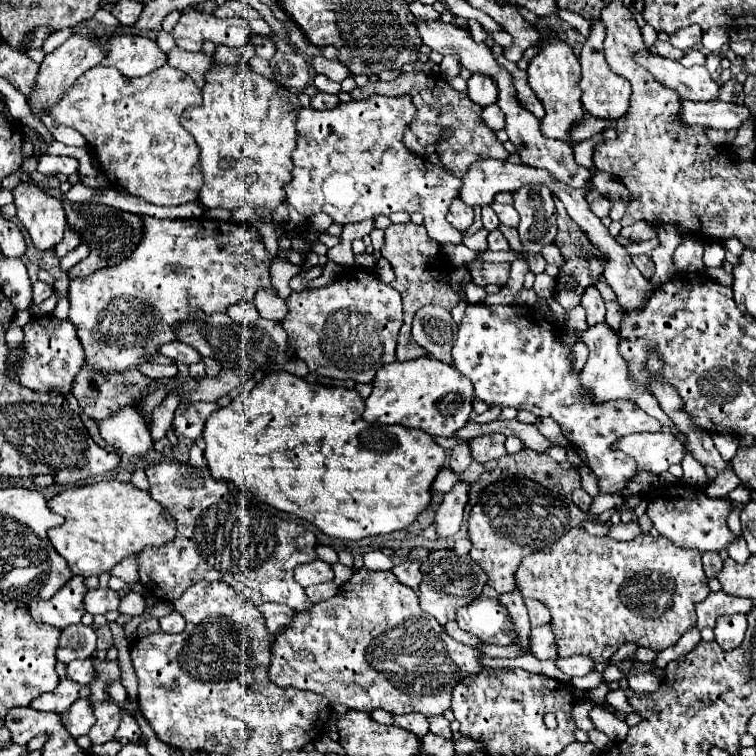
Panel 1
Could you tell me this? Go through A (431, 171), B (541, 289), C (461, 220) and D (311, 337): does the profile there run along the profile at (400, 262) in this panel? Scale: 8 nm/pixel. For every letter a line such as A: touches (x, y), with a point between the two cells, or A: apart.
A: touches (430, 236)
B: apart
C: apart
D: touches (403, 317)

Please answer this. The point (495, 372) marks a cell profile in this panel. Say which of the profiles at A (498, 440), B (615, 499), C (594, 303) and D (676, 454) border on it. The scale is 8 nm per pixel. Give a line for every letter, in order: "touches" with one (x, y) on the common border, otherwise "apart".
A: apart
B: touches (610, 492)
C: touches (585, 315)
D: touches (628, 455)

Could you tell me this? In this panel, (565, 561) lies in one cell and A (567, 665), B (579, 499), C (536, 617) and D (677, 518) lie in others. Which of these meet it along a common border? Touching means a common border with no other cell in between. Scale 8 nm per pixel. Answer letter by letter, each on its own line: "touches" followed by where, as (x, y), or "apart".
A: touches (578, 655)
B: apart
C: touches (542, 604)
D: touches (680, 547)

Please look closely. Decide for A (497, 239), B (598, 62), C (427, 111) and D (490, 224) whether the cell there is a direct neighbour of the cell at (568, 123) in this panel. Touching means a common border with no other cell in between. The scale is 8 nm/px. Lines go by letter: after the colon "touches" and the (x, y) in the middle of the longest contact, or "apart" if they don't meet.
A: apart
B: touches (579, 86)
C: apart
D: apart

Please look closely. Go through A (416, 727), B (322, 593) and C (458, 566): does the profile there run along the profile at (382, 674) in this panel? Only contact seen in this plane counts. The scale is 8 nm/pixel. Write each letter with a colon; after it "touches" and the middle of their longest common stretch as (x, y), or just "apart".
A: touches (411, 712)
B: touches (327, 598)
C: touches (427, 612)

